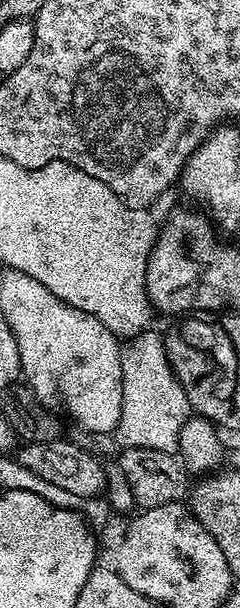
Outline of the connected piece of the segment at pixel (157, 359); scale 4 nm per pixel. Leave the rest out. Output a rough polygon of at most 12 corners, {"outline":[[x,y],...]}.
{"outline":[[163,334],[121,346],[130,447],[174,453],[190,401]]}

